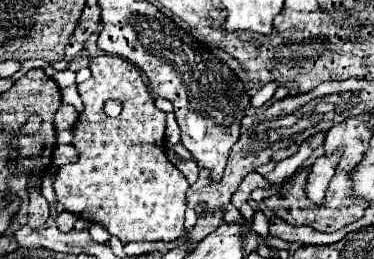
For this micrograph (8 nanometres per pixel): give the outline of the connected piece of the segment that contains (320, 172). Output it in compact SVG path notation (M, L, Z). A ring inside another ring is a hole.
M340 152L332 154L332 156L328 156L328 158L318 158L318 160L314 162L312 172L310 172L310 176L308 176L308 184L306 184L306 188L310 188L310 190L306 190L306 194L312 198L312 202L322 204L324 188L328 186L330 178L334 176L334 168L336 168L336 164L338 164L338 156L340 156Z

